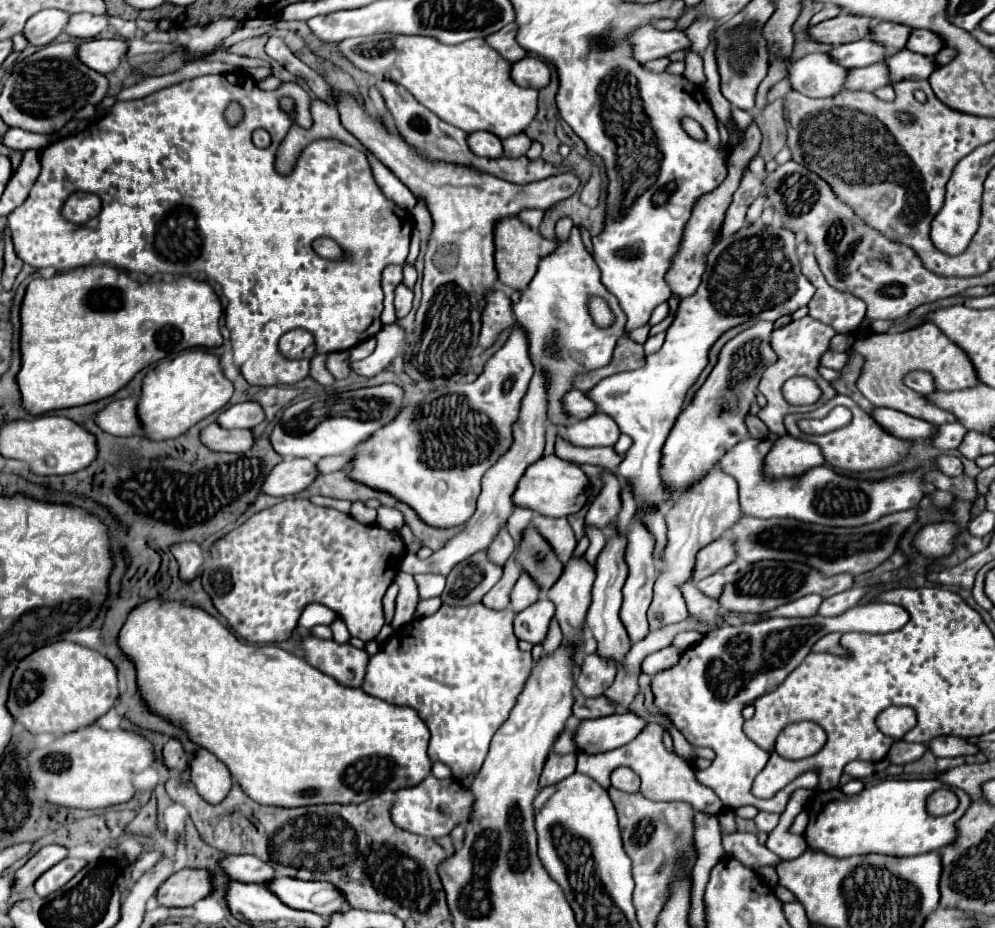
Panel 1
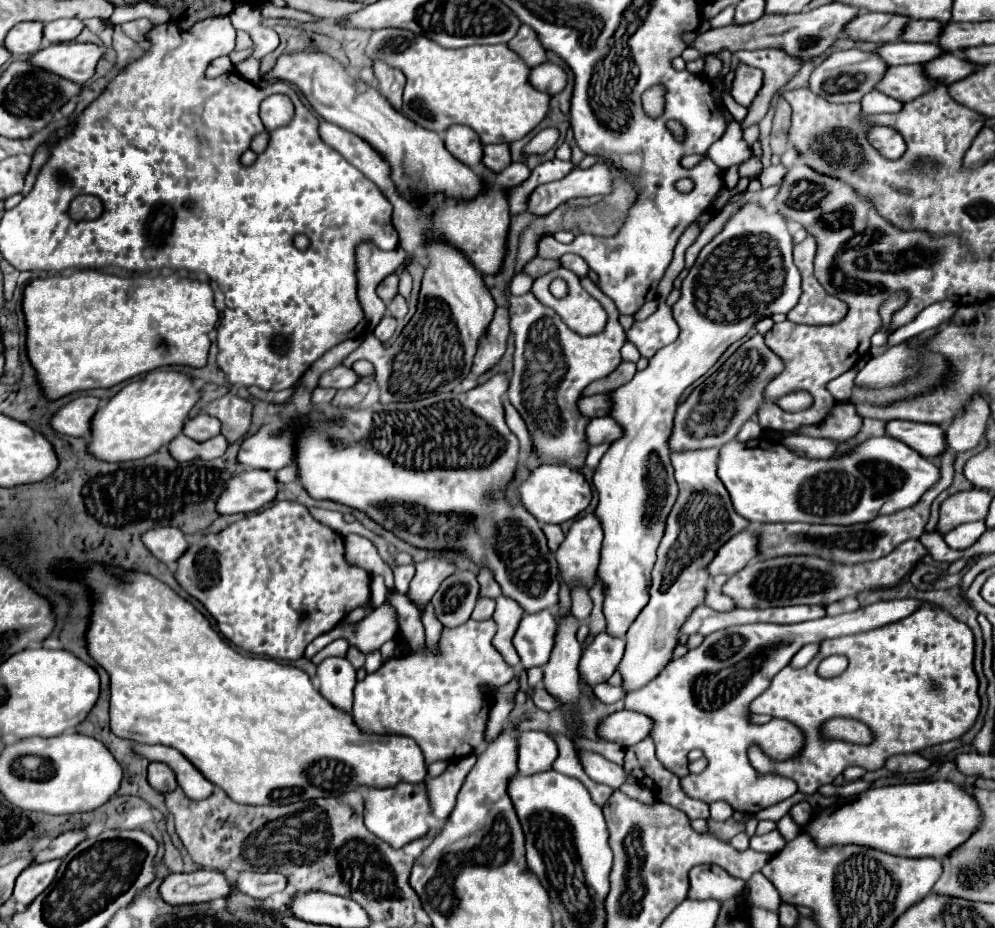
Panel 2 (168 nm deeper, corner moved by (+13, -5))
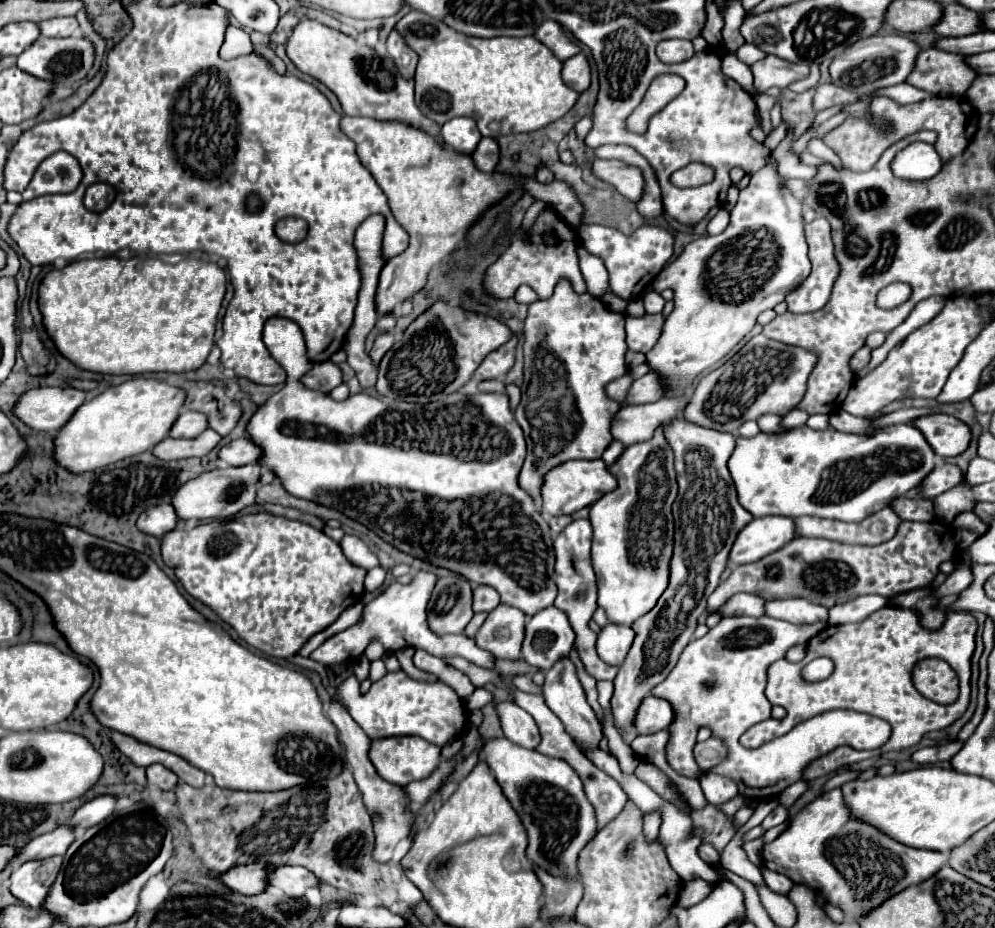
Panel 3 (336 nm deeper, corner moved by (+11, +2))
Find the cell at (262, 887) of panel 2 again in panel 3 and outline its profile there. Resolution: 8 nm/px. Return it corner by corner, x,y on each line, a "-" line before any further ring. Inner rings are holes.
282,865
282,867
276,867
276,871
270,875
270,885
276,889
282,889
288,897
296,899
296,897
304,897
308,887
318,887
320,881
308,869

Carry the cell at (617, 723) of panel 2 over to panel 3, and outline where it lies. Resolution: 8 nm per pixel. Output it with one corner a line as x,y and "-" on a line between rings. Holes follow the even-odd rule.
648,695
638,709
634,725
640,735
646,735
646,733
656,733
656,731
668,729
672,721
674,721
672,705
660,697

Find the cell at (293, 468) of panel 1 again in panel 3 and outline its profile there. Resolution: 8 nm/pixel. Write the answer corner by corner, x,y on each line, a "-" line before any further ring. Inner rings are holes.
242,465
242,467
226,467
226,469
214,469
208,473
202,473
200,477
194,477
180,485
174,491
172,507
178,513
178,519
228,519
242,511
248,505
254,505
256,485
260,479
260,465

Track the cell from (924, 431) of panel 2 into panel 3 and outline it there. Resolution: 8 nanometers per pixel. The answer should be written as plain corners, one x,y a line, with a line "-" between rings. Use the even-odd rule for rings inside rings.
944,413
920,417
914,421
914,425
924,433
928,443
940,457
956,457
964,453
972,439
972,431
966,423

